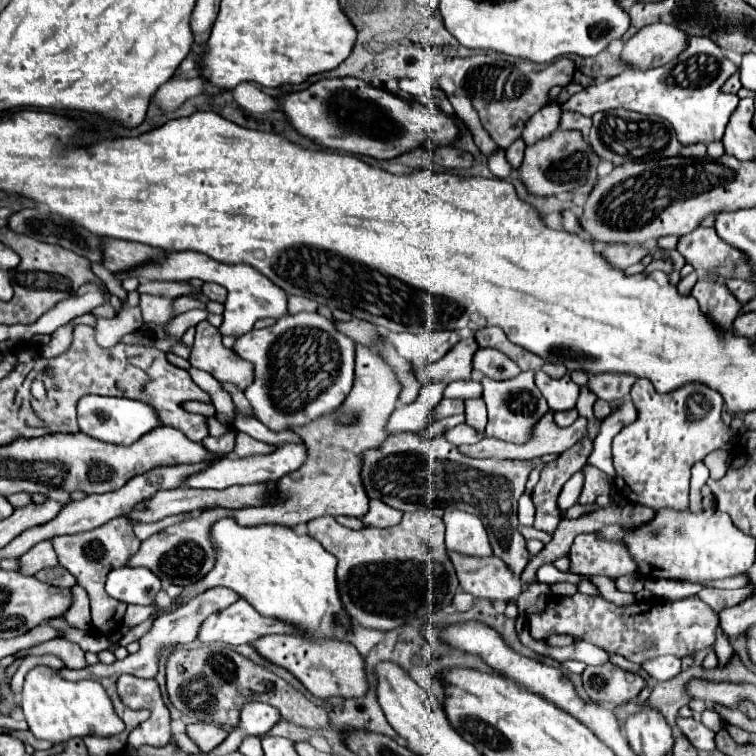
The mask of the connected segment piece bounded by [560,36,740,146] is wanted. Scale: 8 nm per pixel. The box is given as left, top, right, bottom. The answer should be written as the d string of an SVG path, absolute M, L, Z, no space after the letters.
M690 36L688 48L680 52L670 64L660 68L650 68L646 72L626 68L622 74L588 86L574 94L568 102L560 106L562 112L578 112L582 116L592 116L596 112L606 112L614 108L626 108L640 114L656 114L666 118L680 140L682 146L698 142L720 140L724 128L738 106L736 94L722 94L720 86L736 72L736 64L720 54L720 48L706 36Z

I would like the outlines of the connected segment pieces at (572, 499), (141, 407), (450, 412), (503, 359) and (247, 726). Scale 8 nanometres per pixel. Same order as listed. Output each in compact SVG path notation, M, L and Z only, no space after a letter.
M578 472L578 474L574 474L574 476L564 484L564 488L562 488L560 496L558 496L558 510L560 510L560 512L566 512L570 506L576 504L578 494L580 494L580 490L582 490L582 482L584 482L584 476L582 476L582 472Z
M88 394L88 396L80 398L80 402L78 402L78 424L80 424L80 430L84 434L88 434L88 436L92 436L96 440L102 440L102 442L122 444L122 446L130 446L142 434L146 434L152 428L160 426L158 416L144 402L130 400L130 398L94 396L94 394Z
M444 398L438 408L434 410L434 420L446 418L446 416L454 416L454 414L464 414L464 406L460 404L460 400L448 400Z
M480 348L472 358L472 366L474 370L478 370L480 374L492 380L508 380L514 378L518 372L522 372L516 362L512 362L500 350L492 350L492 348Z
M250 702L246 704L246 708L242 708L240 728L246 730L250 736L264 736L278 720L280 714L274 706L262 702Z

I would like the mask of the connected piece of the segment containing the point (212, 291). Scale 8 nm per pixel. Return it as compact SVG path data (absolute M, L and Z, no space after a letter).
M204 282L202 294L204 294L208 300L216 300L216 302L224 302L224 300L226 300L226 290L224 290L222 286L210 284L210 282Z

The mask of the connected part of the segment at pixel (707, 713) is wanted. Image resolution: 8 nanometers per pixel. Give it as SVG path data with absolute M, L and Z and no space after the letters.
M704 710L704 712L702 712L702 724L704 724L706 728L710 728L712 732L718 732L718 730L722 728L720 716L718 716L716 712L712 712L712 710Z

